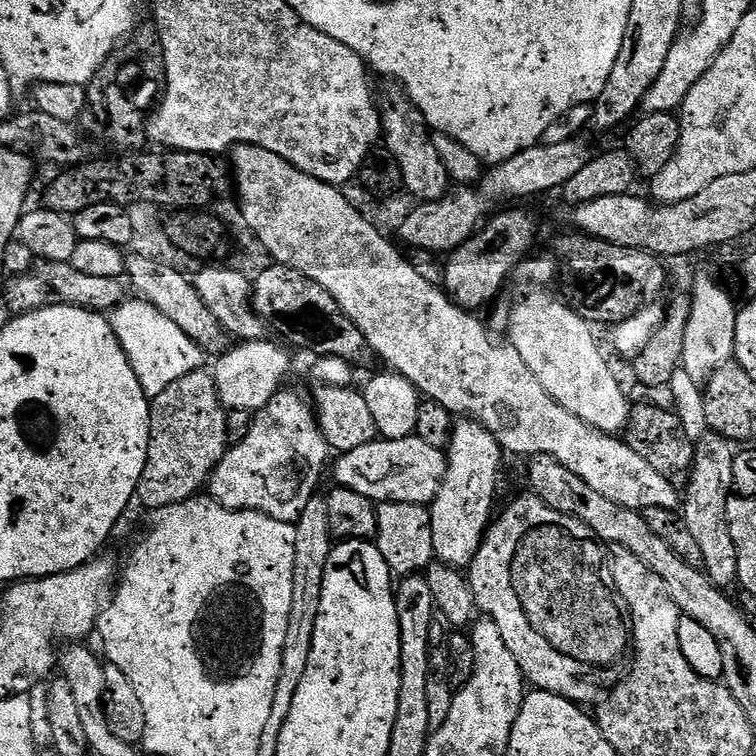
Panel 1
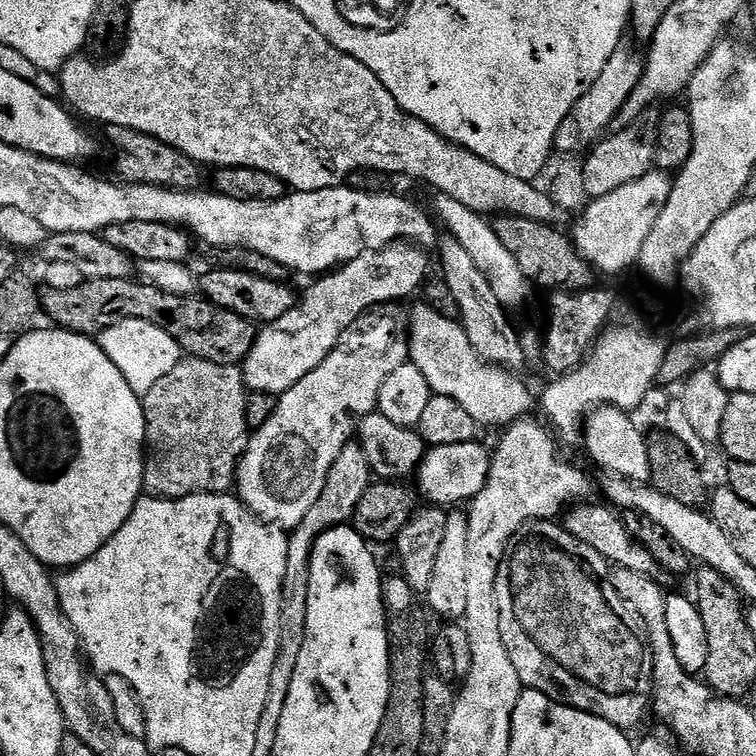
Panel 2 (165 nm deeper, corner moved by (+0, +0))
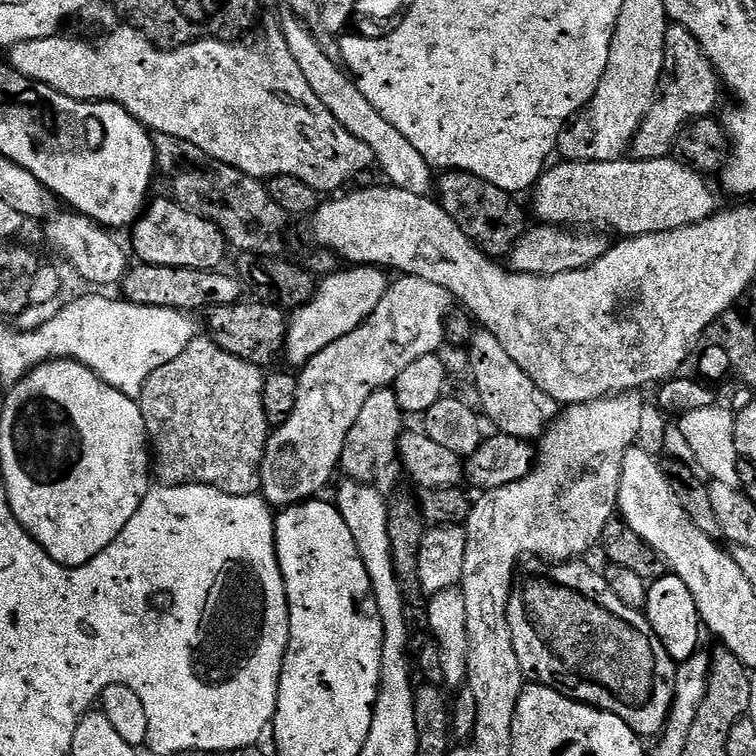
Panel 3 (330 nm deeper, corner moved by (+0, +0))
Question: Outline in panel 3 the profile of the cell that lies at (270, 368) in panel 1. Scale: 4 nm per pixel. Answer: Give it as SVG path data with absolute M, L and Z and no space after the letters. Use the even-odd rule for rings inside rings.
M348 266L343 270L327 273L317 283L316 293L302 307L291 313L288 321L288 333L284 343L283 359L299 370L307 364L314 354L322 354L330 342L346 338L363 322L382 302L390 283L390 276L383 268L371 266Z

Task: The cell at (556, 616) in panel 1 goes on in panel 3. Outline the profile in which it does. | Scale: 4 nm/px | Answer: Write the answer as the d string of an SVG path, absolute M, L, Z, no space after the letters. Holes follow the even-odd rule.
M535 559L517 571L508 599L510 638L525 681L553 688L580 704L589 704L592 708L614 714L641 738L659 737L668 721L668 711L674 698L677 661L666 654L662 642L658 642L652 633L647 616L618 602L603 571L595 572L590 565L583 564L583 559L563 562Z

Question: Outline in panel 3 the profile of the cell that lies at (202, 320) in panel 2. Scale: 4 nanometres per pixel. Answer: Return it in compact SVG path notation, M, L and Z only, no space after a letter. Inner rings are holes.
M239 302L207 309L209 328L207 331L210 333L210 339L218 346L222 346L226 354L234 354L234 358L242 358L242 362L250 362L261 370L268 370L275 365L272 363L276 359L279 361L283 357L289 317L285 309L275 304L255 303Z

